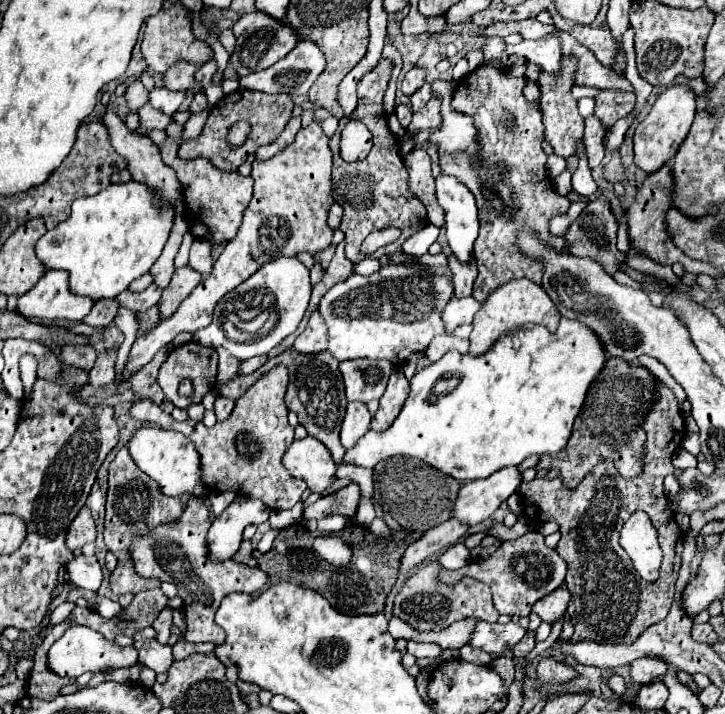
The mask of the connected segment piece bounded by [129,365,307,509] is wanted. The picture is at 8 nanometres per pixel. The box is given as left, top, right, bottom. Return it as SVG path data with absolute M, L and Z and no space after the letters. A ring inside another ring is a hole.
M283 365L267 371L241 399L237 399L233 413L225 421L217 421L213 427L205 427L201 421L187 419L183 423L175 421L171 415L163 413L153 401L143 399L131 407L131 415L141 421L155 423L167 429L167 421L173 421L169 429L175 429L189 437L203 465L203 481L213 491L231 491L237 495L249 495L261 499L271 509L271 497L275 509L291 509L307 489L303 479L291 477L283 463L281 455L293 443L293 427L288 423L289 410L285 405L285 394L288 388L288 369ZM271 475L277 475L277 481L271 485Z

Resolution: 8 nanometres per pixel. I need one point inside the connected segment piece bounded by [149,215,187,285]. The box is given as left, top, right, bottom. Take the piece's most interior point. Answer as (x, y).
(163, 270)

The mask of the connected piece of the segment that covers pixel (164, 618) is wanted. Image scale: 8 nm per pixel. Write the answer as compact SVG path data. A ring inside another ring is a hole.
M165 607L159 613L159 617L153 621L153 629L157 631L157 641L161 645L167 645L167 641L169 641L169 613L171 613L171 609Z

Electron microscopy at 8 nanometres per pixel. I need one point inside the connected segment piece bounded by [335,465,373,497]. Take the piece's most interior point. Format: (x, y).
(363, 477)

